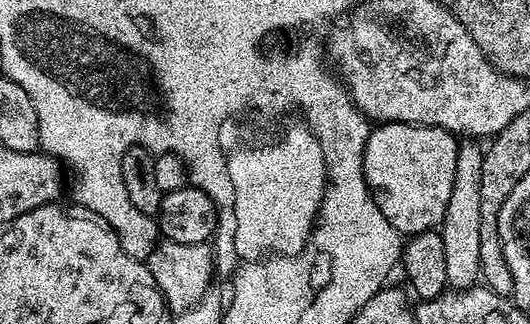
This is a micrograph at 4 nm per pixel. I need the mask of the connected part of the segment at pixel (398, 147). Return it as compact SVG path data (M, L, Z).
M385 122L369 133L364 149L364 179L374 204L401 236L436 230L446 216L458 164L458 138L441 126Z

